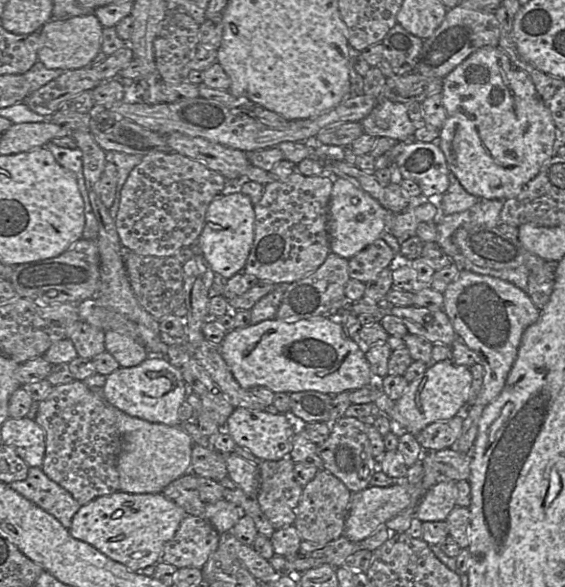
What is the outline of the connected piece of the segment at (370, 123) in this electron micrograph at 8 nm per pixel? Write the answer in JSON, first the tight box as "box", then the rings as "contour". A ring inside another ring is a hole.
{"box":[360,99,416,142],"contour":[[[378,99],[376,106],[367,117],[360,121],[364,133],[379,137],[389,137],[398,142],[414,141],[416,131],[407,113],[407,105],[389,99]]]}

